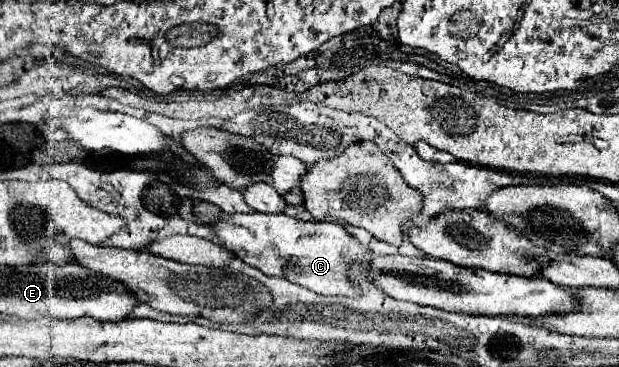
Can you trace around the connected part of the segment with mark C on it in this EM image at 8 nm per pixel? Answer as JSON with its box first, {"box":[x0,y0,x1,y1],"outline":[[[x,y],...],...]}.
{"box":[211,213,365,297],"outline":[[[233,213],[233,215],[225,215],[223,219],[211,223],[211,231],[219,237],[219,241],[225,249],[235,253],[243,263],[257,267],[259,271],[263,271],[269,277],[285,277],[291,283],[303,285],[321,295],[347,295],[347,297],[359,295],[359,289],[347,277],[347,269],[353,261],[357,261],[365,253],[365,247],[355,237],[351,237],[339,223],[301,221],[301,219],[289,217],[285,213],[275,213],[275,215],[271,215],[271,213]]]}

